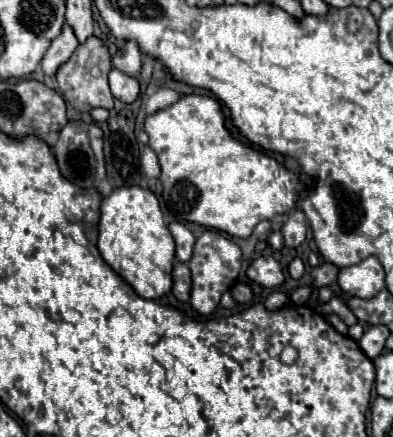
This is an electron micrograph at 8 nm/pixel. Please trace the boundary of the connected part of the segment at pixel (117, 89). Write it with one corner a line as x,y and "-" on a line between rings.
112,69
110,75
110,89
112,89
112,95
124,103
132,103
136,101
136,97
140,95
140,83
138,79
134,77
128,77
126,73
120,73
118,69

